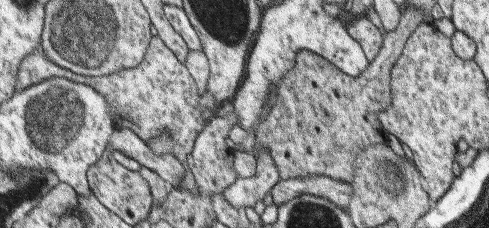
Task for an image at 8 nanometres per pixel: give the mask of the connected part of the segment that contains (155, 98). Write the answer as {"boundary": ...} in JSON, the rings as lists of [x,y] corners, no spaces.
{"boundary":[[[156,34],[150,40],[148,51],[144,54],[140,66],[122,69],[118,74],[104,76],[84,76],[52,63],[40,47],[34,55],[22,61],[19,70],[19,83],[17,92],[22,92],[43,80],[54,77],[70,78],[71,81],[92,85],[101,92],[111,104],[114,114],[118,118],[118,128],[129,128],[138,133],[146,142],[168,133],[174,140],[173,154],[176,155],[187,168],[183,182],[178,188],[198,193],[198,185],[192,172],[188,169],[188,154],[195,149],[197,135],[201,134],[208,123],[208,118],[202,116],[205,108],[216,109],[214,98],[200,94],[198,83],[192,76],[190,69],[185,66],[169,48],[169,46]]]}

